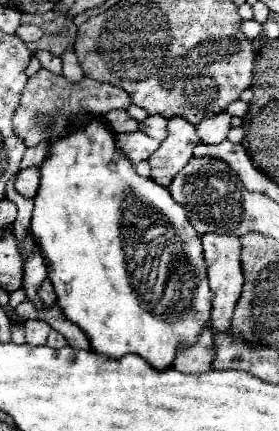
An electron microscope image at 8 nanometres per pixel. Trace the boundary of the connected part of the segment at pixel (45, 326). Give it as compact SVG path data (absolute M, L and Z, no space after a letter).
M26 320L26 324L24 324L24 328L26 328L26 342L28 344L46 344L46 338L48 338L48 334L50 334L50 324L48 322L44 322L44 320Z

